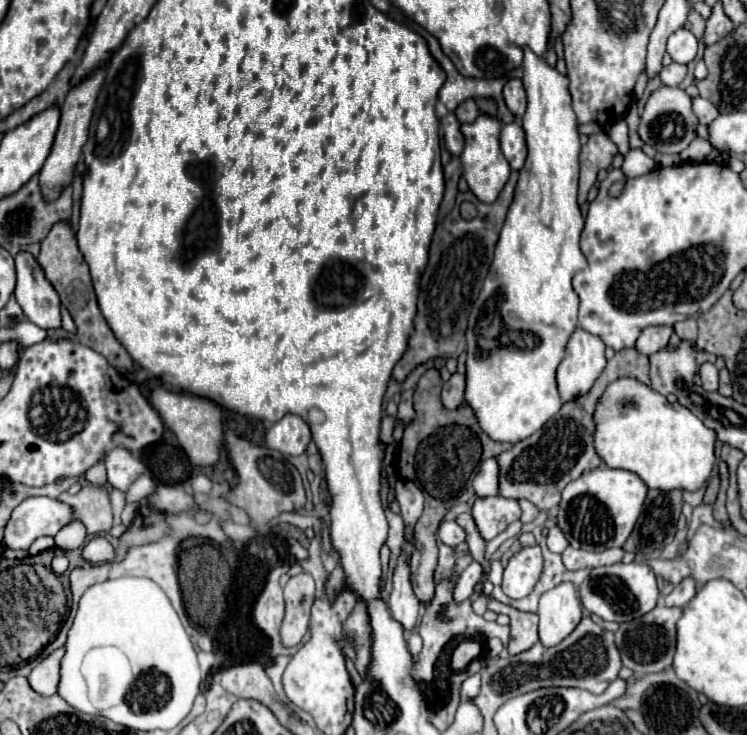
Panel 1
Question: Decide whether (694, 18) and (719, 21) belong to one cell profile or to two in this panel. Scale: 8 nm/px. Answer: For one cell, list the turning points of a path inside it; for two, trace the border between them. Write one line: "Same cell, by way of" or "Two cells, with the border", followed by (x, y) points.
Two cells, with the border (700, 41), (703, 39), (706, 30), (706, 20)

